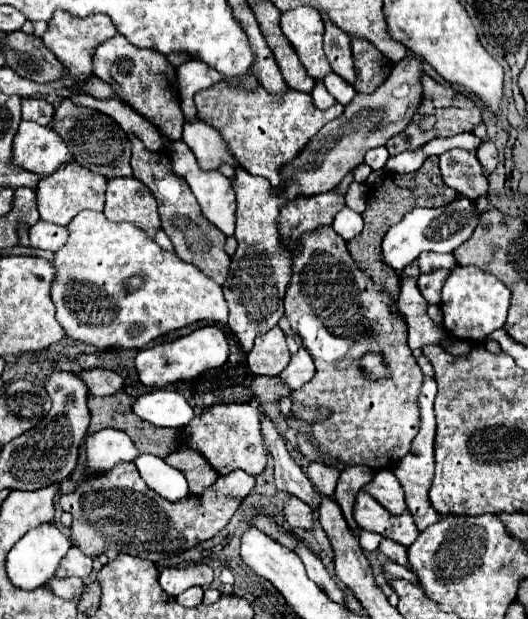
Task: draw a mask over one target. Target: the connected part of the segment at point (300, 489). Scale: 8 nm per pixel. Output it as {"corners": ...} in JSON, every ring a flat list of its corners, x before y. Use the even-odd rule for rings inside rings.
{"corners":[[261,416,261,432,265,438,267,450,275,460,275,486,279,490,285,490,297,496,299,500,307,502,315,510,315,506,319,504,319,494,315,492,311,480,305,476,299,464,295,464,293,458,289,456,285,448,285,440,275,430,275,424,265,416]]}

